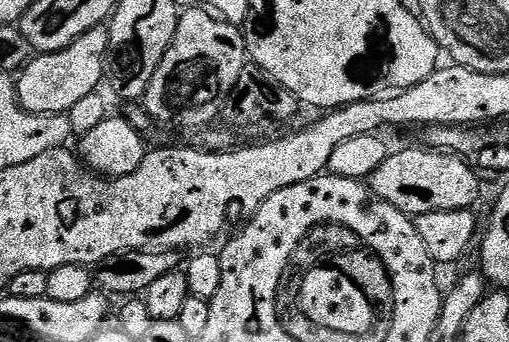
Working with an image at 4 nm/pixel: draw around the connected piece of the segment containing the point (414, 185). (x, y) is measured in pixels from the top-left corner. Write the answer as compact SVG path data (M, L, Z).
M419 146L408 147L405 151L393 150L388 154L382 165L366 179L372 194L386 201L386 205L394 205L394 209L409 217L475 208L476 198L480 195L481 179L476 168L458 155Z

